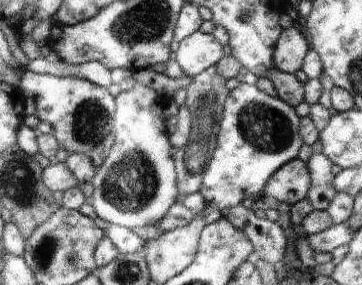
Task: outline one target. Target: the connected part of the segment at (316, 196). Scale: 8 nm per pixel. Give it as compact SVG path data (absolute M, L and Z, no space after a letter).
M313 152L307 164L311 170L311 191L306 198L315 210L325 210L336 194L331 171L333 164L325 154L317 152Z

